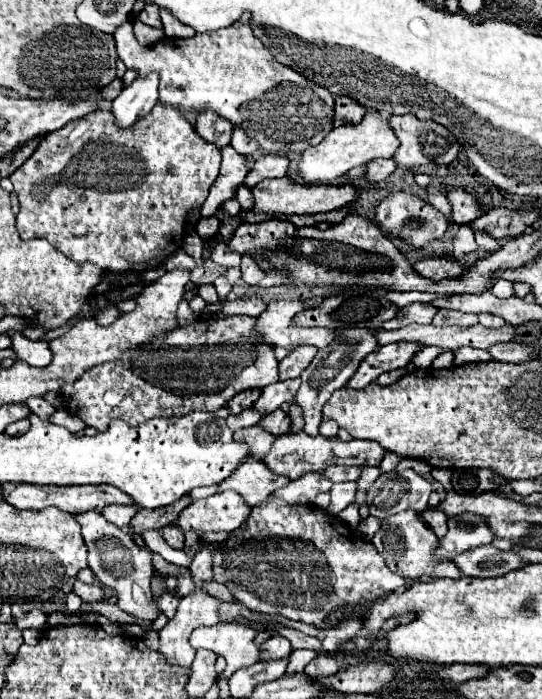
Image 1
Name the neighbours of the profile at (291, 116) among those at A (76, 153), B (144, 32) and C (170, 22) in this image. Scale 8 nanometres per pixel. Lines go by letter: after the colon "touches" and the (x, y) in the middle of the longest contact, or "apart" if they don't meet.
A: touches (171, 105)
B: touches (138, 41)
C: touches (181, 37)

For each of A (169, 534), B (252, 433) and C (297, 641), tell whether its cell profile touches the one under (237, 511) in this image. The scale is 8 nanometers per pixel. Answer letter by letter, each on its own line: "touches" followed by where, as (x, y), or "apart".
A: touches (179, 527)
B: apart
C: apart

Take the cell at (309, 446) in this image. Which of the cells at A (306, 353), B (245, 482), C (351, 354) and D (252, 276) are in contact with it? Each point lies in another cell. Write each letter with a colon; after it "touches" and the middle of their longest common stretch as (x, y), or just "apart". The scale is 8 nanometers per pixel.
A: apart
B: touches (273, 472)
C: touches (310, 434)
D: apart

